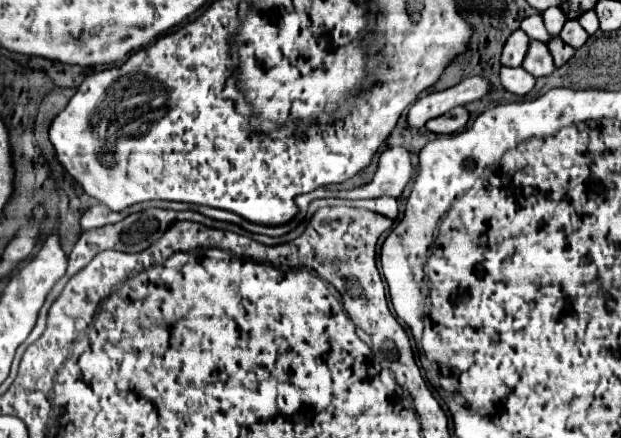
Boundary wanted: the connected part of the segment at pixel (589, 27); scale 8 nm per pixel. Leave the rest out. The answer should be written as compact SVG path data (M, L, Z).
M589 10L589 12L585 12L585 14L581 14L581 18L579 18L579 24L589 32L589 34L595 34L597 30L599 30L599 20L597 20L597 14L595 14L595 10Z

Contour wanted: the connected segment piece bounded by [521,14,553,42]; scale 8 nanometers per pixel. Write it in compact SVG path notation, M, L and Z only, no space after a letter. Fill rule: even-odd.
M541 14L529 16L525 18L525 22L521 22L521 30L525 30L525 34L529 34L529 38L533 40L541 40L541 42L549 42L553 36L547 32Z

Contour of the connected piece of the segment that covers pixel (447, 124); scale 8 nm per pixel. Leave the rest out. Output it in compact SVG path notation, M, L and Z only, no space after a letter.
M453 108L451 112L429 120L427 128L435 134L453 134L465 128L465 124L469 122L469 116L471 114L467 112L467 108Z

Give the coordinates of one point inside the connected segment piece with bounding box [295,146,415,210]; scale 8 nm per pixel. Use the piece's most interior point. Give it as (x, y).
(395, 169)

